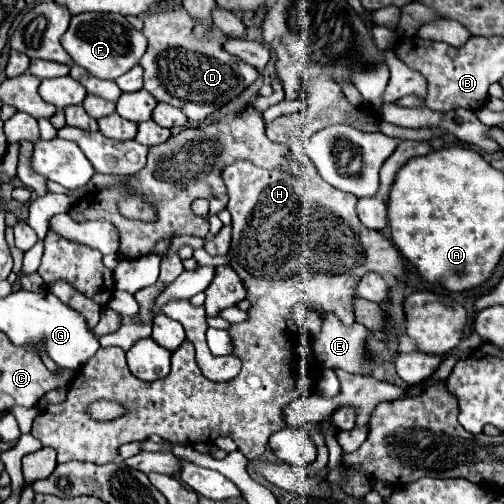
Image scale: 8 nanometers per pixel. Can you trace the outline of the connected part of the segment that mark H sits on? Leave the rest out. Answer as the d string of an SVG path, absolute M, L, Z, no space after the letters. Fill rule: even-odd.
M286 114L276 118L266 126L266 136L272 142L284 144L290 150L290 156L298 160L304 168L302 176L294 176L292 172L278 172L278 170L264 170L250 162L238 162L232 166L226 166L222 172L222 180L228 188L230 202L228 212L232 214L232 244L230 244L230 264L242 278L248 294L250 294L250 310L248 320L240 322L240 328L244 330L256 330L248 334L240 334L240 360L242 370L240 374L222 384L214 384L212 380L206 380L196 366L194 360L194 344L184 340L180 348L172 354L172 370L166 378L158 382L142 382L138 380L124 358L124 350L114 348L100 348L92 360L88 360L76 374L72 386L68 388L68 398L58 406L48 406L42 410L34 420L34 438L42 442L42 446L50 446L58 452L58 462L94 462L94 464L110 464L118 460L118 448L126 442L134 440L146 440L150 434L158 434L164 440L178 442L178 444L214 444L220 436L230 436L238 450L244 452L248 460L258 460L268 444L268 438L284 428L284 408L302 396L302 392L296 388L296 350L290 336L290 326L296 324L294 318L294 306L304 302L304 306L312 306L312 310L318 310L318 314L328 316L334 314L340 318L342 324L352 326L354 312L352 312L352 298L356 296L358 280L366 272L378 272L378 274L392 274L396 280L404 280L404 264L390 240L386 240L380 232L368 230L362 226L362 222L356 216L356 196L346 194L328 182L324 182L312 160L302 152L296 132L296 122L300 114ZM96 400L112 400L118 402L122 408L126 408L126 414L114 420L98 422L92 420L88 414L88 408Z

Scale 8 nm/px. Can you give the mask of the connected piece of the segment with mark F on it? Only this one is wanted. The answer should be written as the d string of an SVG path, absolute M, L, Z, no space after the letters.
M84 12L70 20L70 28L62 36L62 46L74 60L74 64L86 68L92 76L104 80L116 80L126 70L134 68L146 52L146 38L120 14Z

